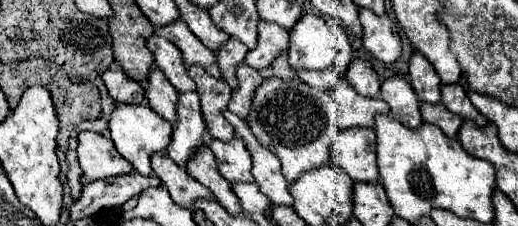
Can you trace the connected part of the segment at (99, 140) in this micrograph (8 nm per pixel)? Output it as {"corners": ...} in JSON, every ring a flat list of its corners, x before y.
{"corners":[[79,132,79,146,77,146,77,158,81,164,81,170,87,180,99,180,99,178,113,178,119,174,133,172,131,164,115,152,115,146,109,138,97,132]]}

